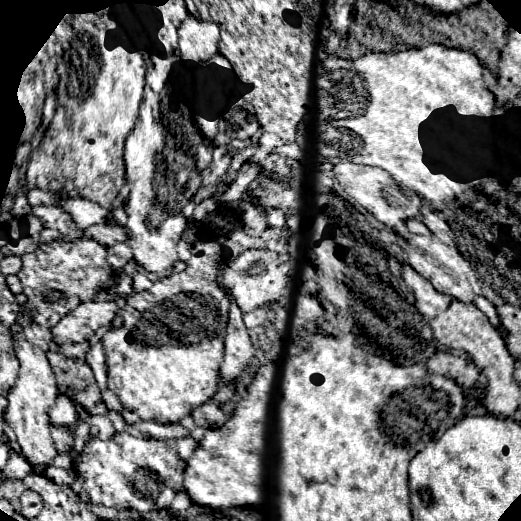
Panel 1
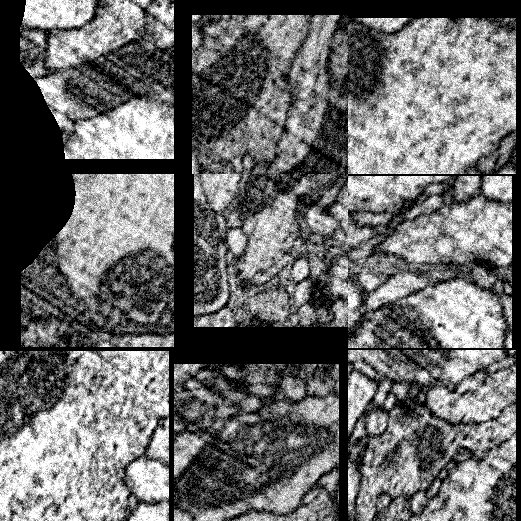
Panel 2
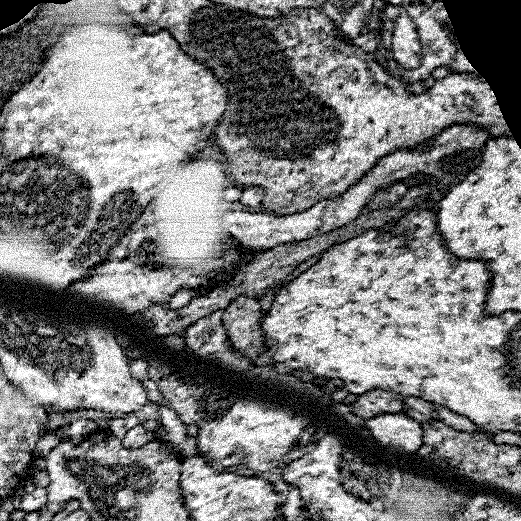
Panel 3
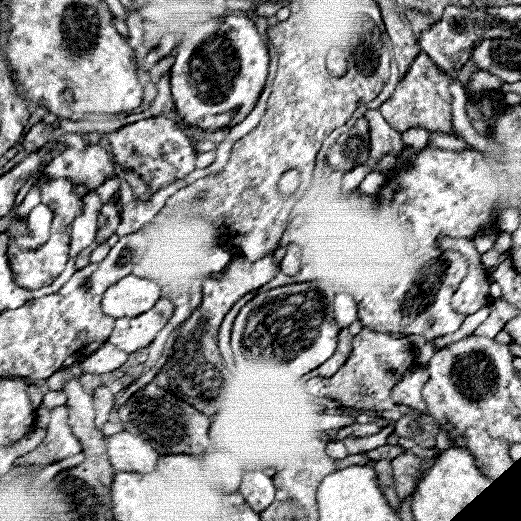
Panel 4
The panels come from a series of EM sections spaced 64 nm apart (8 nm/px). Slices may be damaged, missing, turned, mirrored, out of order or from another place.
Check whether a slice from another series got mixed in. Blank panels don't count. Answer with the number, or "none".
4

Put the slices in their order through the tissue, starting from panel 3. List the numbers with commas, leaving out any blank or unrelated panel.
3, 2, 1

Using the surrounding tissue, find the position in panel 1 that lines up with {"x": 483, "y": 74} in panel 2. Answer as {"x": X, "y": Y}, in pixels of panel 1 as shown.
{"x": 333, "y": 520}

